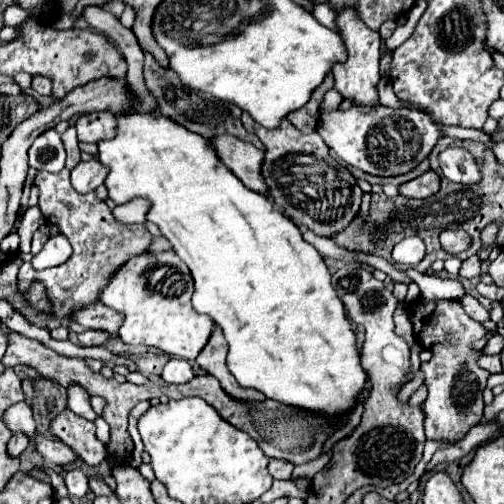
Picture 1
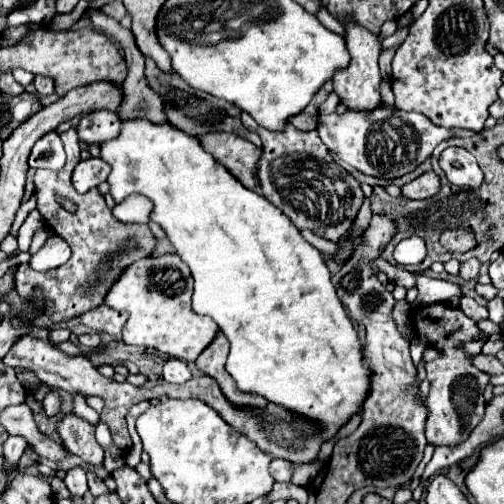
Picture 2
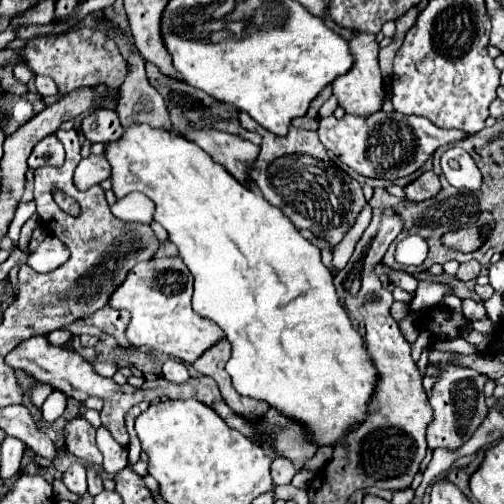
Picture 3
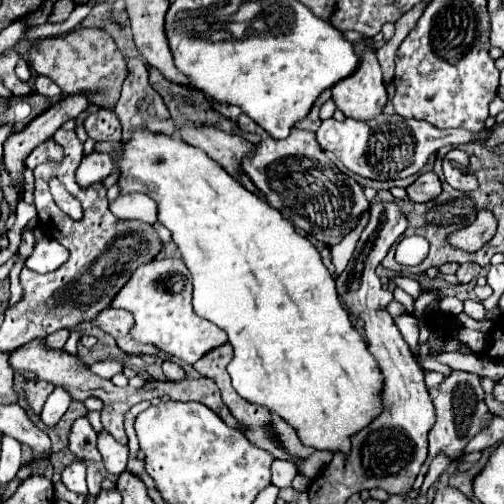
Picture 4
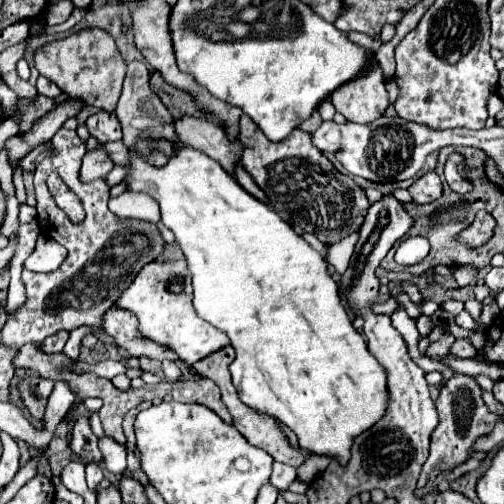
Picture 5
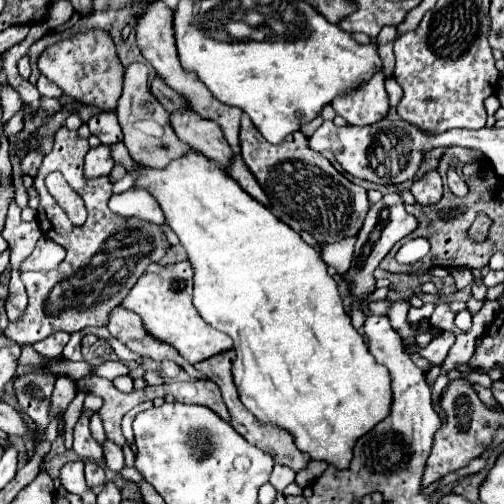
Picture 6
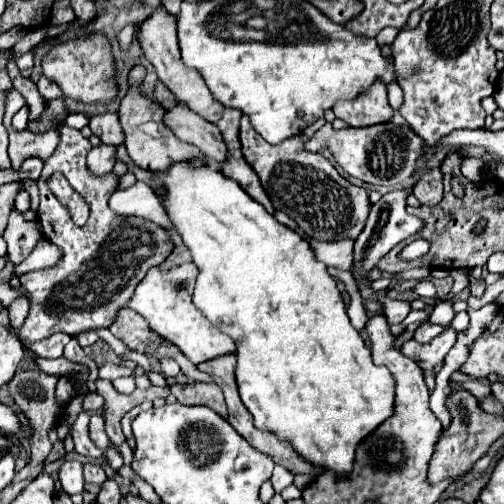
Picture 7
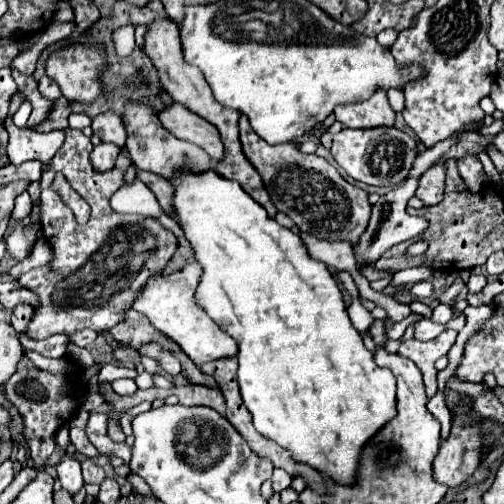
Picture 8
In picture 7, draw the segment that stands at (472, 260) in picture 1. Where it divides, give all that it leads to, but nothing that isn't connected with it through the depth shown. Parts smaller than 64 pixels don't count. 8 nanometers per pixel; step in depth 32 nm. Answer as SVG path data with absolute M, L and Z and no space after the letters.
M450 270L450 276L454 278L452 294L458 294L462 288L466 288L470 284L470 272L468 270Z

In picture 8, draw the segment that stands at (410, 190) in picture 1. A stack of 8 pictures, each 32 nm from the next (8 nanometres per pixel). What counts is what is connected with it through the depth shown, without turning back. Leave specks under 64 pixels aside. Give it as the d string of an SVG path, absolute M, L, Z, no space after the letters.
M442 164L428 168L420 176L420 182L416 188L416 198L420 198L424 202L424 206L438 204L444 194L444 178L446 178L446 172L444 172Z

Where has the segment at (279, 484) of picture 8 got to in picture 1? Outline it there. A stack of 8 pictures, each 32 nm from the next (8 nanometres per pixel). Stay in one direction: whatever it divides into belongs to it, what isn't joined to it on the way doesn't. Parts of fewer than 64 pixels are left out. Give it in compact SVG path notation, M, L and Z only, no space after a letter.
M270 460L268 464L268 472L272 478L278 478L278 480L286 480L286 478L292 478L292 470L294 470L294 464L292 462L286 462L286 460Z

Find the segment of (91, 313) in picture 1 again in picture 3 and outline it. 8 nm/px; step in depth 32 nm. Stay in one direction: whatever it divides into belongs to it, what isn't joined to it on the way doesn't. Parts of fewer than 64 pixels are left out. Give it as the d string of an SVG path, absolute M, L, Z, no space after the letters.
M104 306L104 308L96 310L94 314L86 316L84 322L100 328L106 334L112 334L120 346L130 346L126 336L124 336L124 330L126 330L126 324L128 324L128 312Z

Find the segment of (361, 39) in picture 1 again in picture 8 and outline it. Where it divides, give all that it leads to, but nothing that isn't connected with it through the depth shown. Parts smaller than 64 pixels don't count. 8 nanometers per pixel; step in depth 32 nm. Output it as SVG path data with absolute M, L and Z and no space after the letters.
M378 88L368 100L340 104L334 108L336 120L340 120L346 128L374 128L394 124L394 110L388 104L386 90Z

